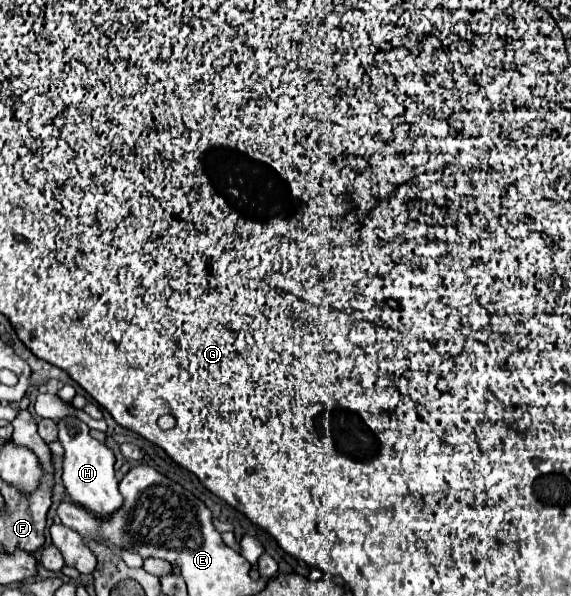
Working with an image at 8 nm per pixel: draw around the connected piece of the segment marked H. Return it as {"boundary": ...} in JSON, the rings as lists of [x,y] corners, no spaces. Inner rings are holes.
{"boundary":[[[64,418],[64,422],[58,422],[58,430],[60,444],[66,450],[62,480],[72,502],[82,506],[96,518],[108,518],[124,504],[124,496],[120,494],[118,480],[114,476],[114,452],[106,444],[94,440],[88,434],[90,428],[76,418]]]}

